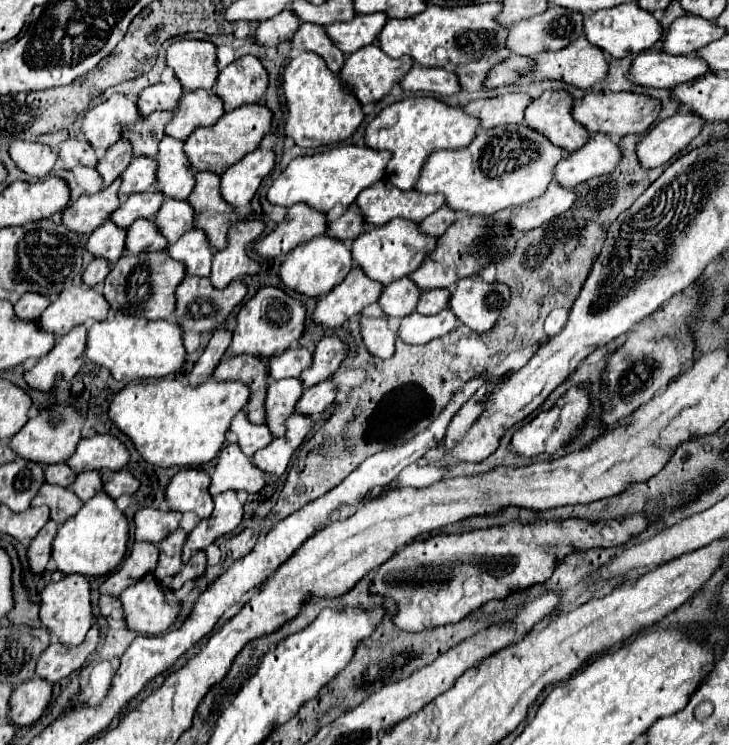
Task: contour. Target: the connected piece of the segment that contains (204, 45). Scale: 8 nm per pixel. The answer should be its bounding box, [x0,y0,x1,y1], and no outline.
[165,41,217,91]

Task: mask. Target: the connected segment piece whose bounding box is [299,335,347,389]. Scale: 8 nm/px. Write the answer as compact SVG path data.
M337 335L323 337L317 343L317 349L313 353L311 367L307 367L307 371L303 371L303 375L299 375L303 387L309 389L319 381L329 379L339 369L345 355L347 355L347 347Z

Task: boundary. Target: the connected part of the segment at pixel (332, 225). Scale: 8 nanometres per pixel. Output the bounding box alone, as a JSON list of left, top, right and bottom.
[327,203,367,241]

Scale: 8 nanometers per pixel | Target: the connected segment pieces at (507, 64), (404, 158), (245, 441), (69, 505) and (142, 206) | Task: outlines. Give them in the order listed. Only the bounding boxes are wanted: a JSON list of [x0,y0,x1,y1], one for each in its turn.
[[485,55,533,89],[365,97,479,191],[229,411,273,457],[31,483,83,525],[111,191,163,227]]

